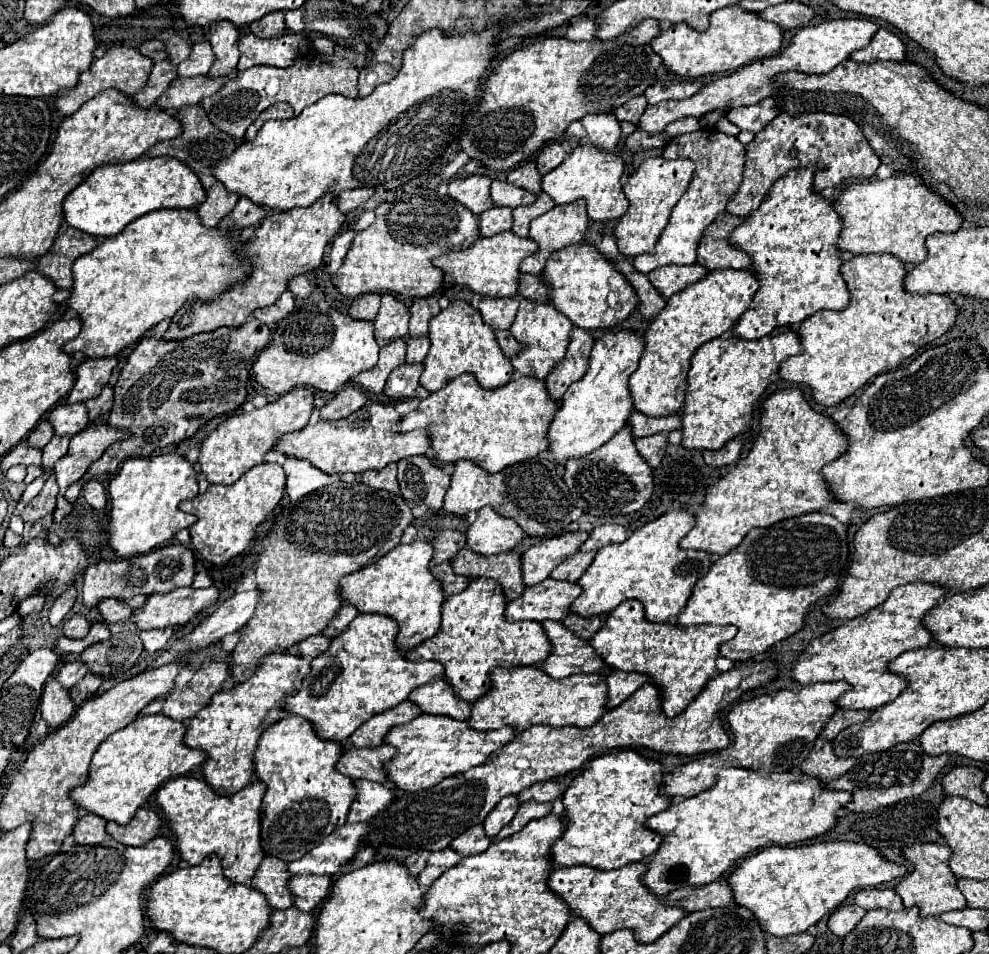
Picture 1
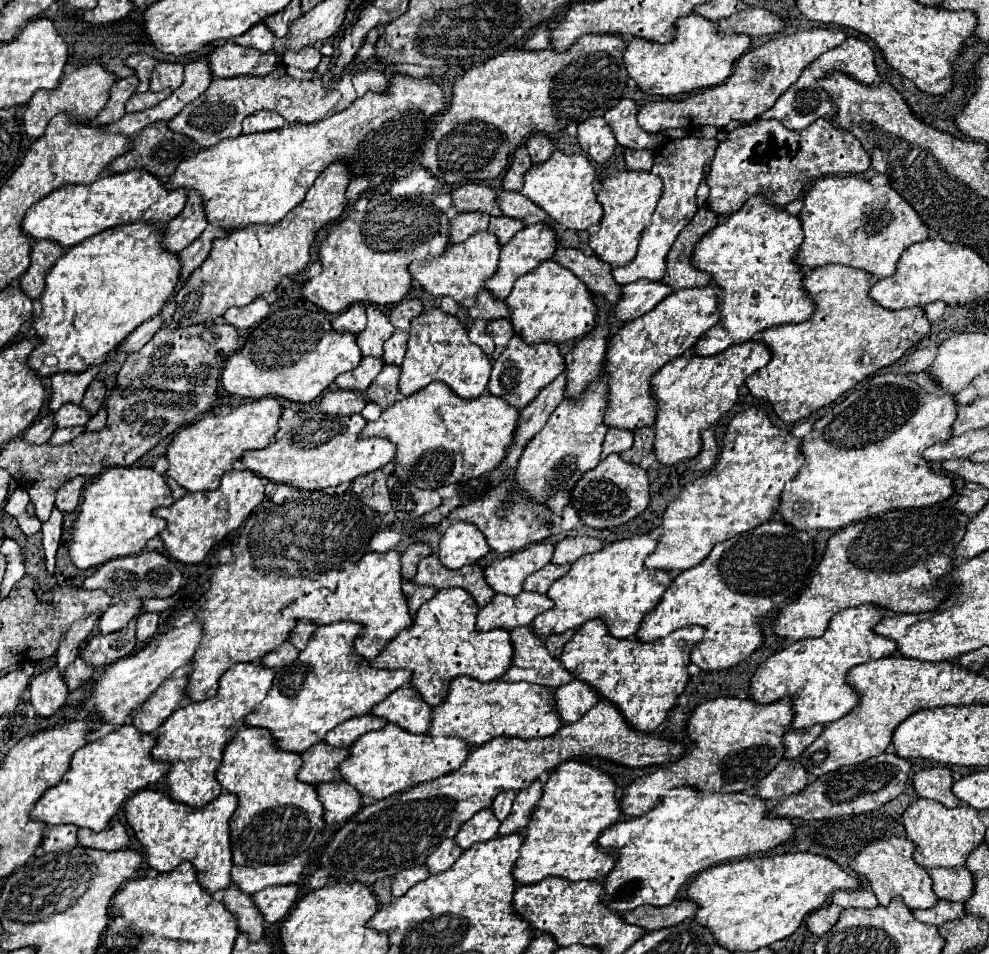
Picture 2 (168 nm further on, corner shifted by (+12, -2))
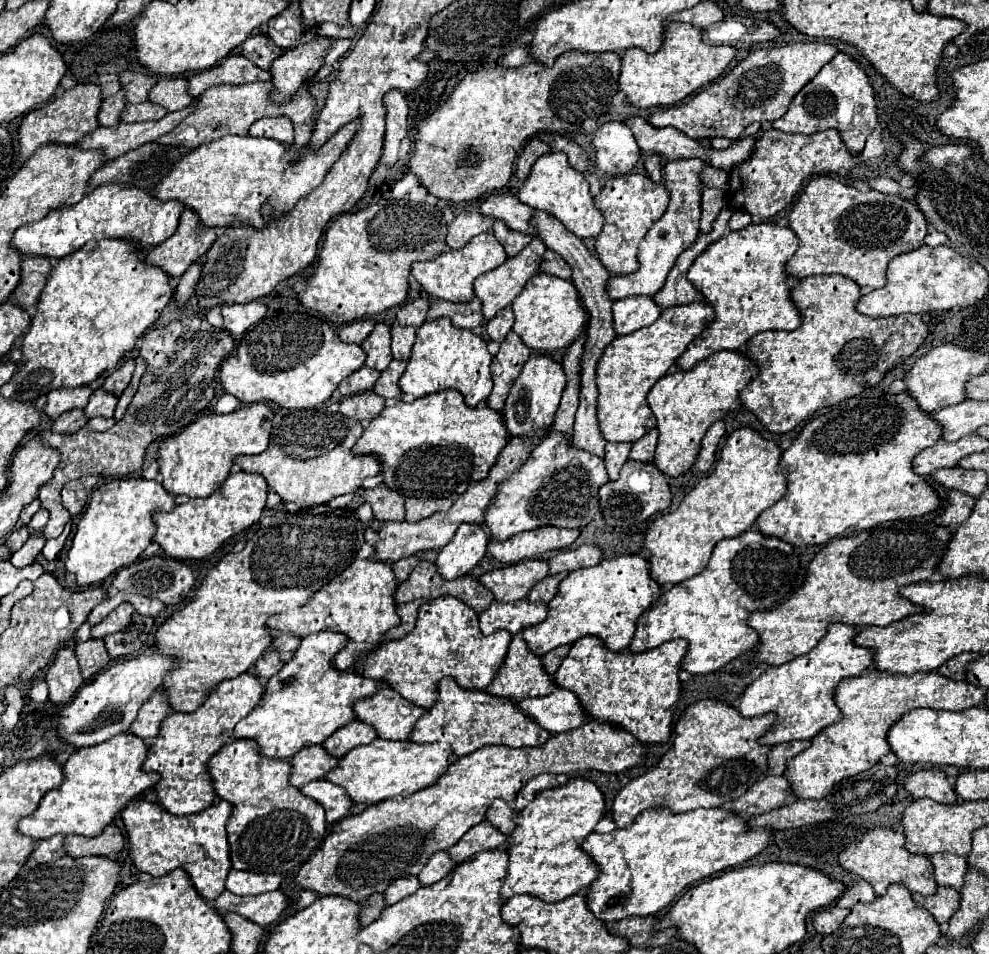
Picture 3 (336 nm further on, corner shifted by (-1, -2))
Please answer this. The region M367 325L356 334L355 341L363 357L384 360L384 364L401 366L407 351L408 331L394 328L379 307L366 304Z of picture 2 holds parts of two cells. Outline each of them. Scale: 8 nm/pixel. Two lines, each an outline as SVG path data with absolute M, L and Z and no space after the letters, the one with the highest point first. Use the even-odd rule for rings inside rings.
M366 304L366 315L367 325L363 331L356 334L355 341L363 357L382 359L385 341L396 328L389 322L388 315L375 305Z
M395 329L393 334L385 341L384 354L382 359L384 364L401 366L407 351L408 331Z

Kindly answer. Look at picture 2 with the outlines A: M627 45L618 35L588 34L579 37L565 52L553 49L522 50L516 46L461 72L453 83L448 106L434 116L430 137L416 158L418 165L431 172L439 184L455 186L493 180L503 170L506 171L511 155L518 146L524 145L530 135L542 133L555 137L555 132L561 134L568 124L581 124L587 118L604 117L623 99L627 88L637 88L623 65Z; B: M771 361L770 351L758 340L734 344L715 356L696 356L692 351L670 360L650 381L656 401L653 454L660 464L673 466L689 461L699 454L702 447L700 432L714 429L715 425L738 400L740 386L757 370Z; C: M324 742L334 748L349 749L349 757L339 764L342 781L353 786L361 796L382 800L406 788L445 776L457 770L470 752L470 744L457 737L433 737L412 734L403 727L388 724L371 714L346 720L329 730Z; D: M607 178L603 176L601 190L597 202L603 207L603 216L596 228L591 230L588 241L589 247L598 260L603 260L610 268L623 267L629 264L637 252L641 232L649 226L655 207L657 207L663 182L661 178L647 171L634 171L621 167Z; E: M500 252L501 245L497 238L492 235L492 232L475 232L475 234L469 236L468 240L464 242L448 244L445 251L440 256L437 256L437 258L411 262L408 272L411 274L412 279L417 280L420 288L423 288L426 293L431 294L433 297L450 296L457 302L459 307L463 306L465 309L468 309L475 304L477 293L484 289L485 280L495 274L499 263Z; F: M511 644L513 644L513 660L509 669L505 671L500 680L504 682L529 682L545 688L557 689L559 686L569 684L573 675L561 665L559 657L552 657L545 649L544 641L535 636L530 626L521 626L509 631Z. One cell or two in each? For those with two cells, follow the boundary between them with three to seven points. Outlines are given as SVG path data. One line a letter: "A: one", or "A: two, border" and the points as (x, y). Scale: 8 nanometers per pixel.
A: one
B: one
C: two, border (387, 724), (378, 729), (367, 731), (347, 748)
D: one
E: one
F: one

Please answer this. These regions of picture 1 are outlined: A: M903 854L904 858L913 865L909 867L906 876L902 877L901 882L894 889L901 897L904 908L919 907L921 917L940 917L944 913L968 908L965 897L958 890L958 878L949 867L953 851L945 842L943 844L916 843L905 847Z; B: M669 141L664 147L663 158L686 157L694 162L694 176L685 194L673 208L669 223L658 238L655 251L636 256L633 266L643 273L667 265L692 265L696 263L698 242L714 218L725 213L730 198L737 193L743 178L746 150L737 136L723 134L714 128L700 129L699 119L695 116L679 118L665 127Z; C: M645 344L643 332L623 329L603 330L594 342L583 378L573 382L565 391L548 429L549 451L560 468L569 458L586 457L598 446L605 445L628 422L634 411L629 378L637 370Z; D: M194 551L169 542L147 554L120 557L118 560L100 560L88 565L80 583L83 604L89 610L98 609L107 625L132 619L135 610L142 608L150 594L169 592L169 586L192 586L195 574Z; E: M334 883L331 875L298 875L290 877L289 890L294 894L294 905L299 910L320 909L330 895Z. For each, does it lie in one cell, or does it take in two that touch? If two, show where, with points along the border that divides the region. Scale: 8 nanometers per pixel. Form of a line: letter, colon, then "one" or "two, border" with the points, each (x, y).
A: one
B: two, border (699, 129), (681, 133), (669, 139)
C: one
D: two, border (148, 595), (138, 594), (126, 600), (104, 597), (97, 604), (98, 608)
E: one

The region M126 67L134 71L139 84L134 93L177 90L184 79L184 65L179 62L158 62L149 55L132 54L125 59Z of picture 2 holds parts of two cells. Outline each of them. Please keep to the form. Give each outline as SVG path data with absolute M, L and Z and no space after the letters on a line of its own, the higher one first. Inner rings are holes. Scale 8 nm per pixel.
M132 54L125 59L126 67L134 71L134 77L138 78L139 84L134 88L134 93L143 93L149 90L149 77L158 61L149 55Z
M158 62L149 77L149 90L161 92L170 89L177 90L184 79L184 65L179 62Z

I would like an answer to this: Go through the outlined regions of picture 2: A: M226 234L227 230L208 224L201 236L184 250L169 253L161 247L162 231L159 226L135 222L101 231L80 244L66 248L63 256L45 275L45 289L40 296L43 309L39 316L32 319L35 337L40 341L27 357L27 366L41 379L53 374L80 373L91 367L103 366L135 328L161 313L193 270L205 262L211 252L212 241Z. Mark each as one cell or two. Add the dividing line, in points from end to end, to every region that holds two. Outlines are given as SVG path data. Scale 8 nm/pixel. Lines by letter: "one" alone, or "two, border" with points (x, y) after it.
A: two, border (178, 253), (177, 256), (180, 264), (178, 279), (166, 299), (167, 302)

